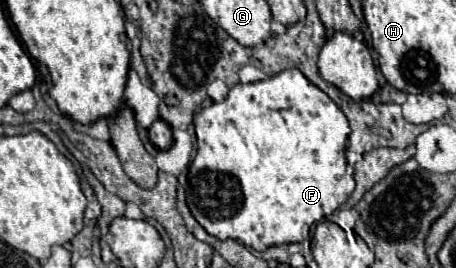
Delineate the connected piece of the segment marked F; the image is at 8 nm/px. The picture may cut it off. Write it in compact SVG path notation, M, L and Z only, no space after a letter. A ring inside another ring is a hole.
M297 68L283 70L261 82L235 84L223 102L199 110L193 124L197 154L189 168L187 206L195 220L219 240L233 238L253 250L303 242L309 236L309 226L345 204L355 188L345 160L345 144L351 134L349 122L341 108Z

